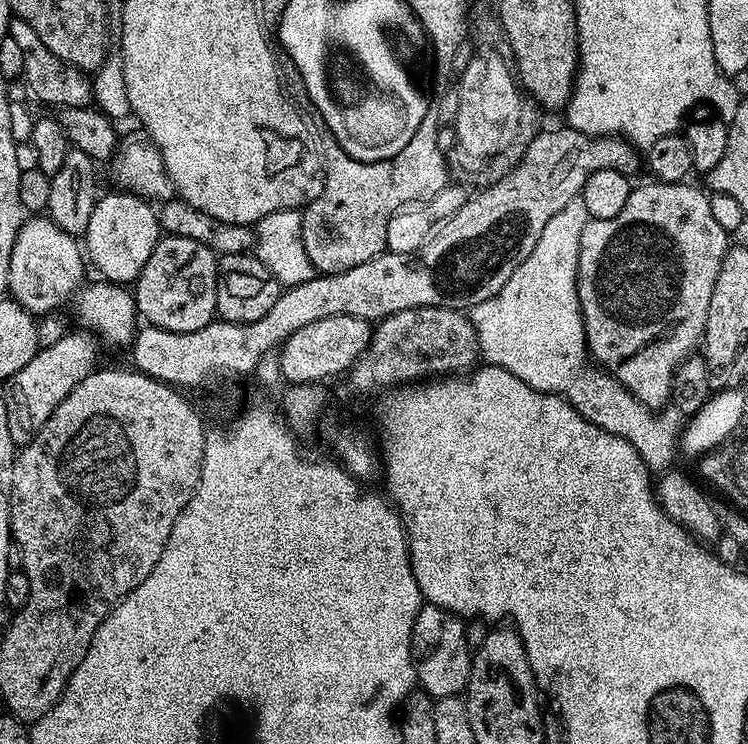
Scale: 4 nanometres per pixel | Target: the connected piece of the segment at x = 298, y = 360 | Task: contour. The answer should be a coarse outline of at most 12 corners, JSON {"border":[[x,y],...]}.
{"border":[[327,316],[279,349],[289,385],[347,373],[373,325]]}

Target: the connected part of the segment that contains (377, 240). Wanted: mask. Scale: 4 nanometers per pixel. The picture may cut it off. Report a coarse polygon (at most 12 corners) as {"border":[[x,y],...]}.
{"border":[[302,74],[282,83],[324,161],[302,212],[320,274],[385,251],[396,212],[450,184],[438,120],[392,160],[363,164],[313,115]]}

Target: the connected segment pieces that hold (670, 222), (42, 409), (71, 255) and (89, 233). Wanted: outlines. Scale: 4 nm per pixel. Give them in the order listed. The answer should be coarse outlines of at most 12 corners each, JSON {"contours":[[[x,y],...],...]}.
{"contours":[[[691,183],[589,219],[589,357],[647,408],[703,341],[730,236]],[[87,331],[36,352],[3,385],[13,444],[29,444],[97,367]],[[25,219],[8,292],[43,318],[83,286],[77,237]],[[101,195],[82,237],[105,281],[135,282],[161,240],[157,209]]]}

